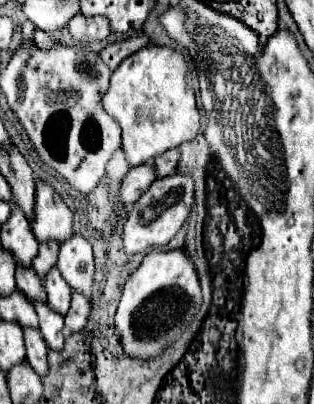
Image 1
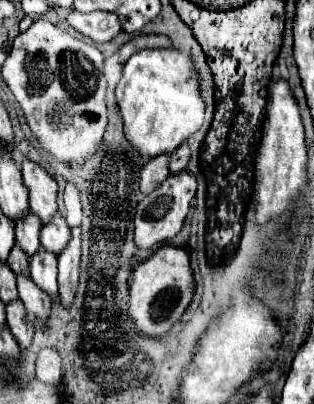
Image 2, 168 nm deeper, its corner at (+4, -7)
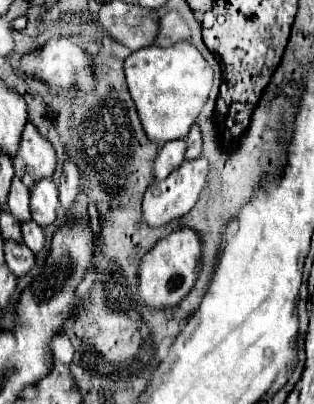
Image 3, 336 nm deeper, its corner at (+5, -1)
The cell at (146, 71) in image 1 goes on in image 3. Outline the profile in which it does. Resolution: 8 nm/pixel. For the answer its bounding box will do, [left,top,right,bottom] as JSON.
[124,41,214,143]

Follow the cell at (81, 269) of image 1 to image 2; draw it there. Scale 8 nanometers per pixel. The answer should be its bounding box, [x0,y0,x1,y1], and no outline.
[43,215,71,255]

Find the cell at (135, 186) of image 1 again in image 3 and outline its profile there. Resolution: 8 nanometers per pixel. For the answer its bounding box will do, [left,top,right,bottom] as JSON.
[154,139,186,179]

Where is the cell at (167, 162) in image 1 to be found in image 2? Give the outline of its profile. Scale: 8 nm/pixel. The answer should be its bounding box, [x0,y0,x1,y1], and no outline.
[169,143,189,173]

